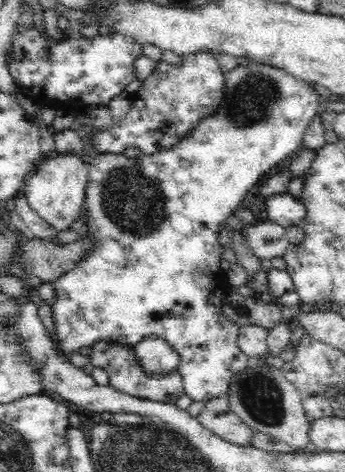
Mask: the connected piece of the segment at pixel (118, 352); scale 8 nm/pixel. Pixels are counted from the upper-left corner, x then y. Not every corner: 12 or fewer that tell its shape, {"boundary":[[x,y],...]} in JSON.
{"boundary":[[95,344],[89,361],[109,385],[140,400],[173,404],[184,392],[177,369],[142,372],[131,348]]}

